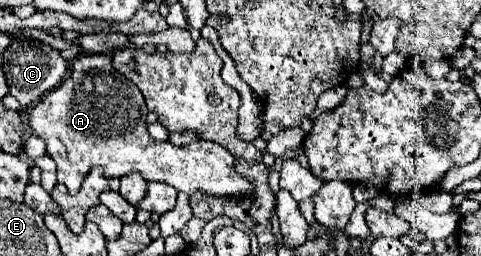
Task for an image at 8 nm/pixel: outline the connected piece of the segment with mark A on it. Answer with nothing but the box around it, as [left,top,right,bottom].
[30,54,254,198]

